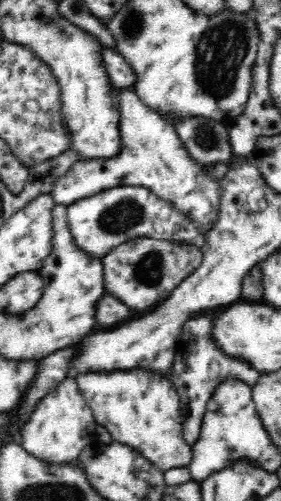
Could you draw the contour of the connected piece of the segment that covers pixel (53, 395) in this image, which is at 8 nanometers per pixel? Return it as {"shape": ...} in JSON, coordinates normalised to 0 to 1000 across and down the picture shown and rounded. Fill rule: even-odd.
{"shape":[[[235,752],[132,802],[100,842],[71,860],[64,884],[149,920],[224,928],[278,916],[302,890],[324,890],[342,880],[342,846],[327,816],[278,776],[274,762],[263,754]]]}

